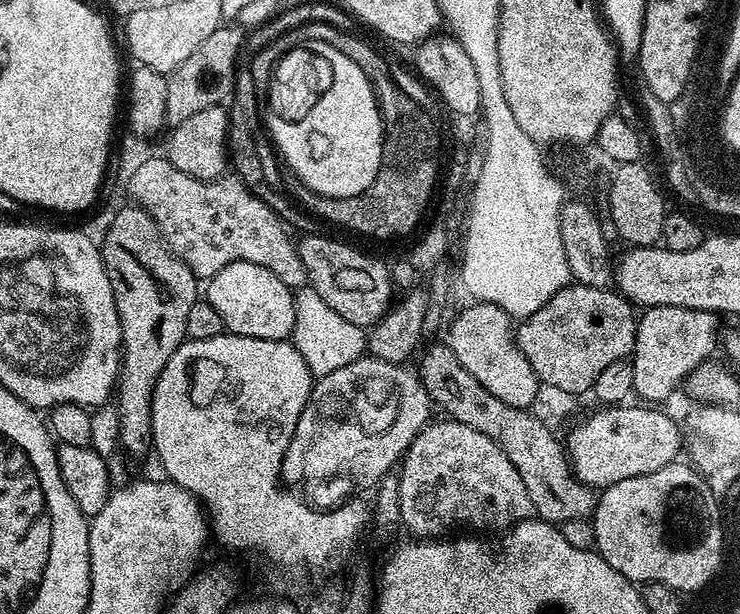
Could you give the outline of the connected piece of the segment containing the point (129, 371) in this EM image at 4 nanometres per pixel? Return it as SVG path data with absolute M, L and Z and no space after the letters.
M127 206L115 210L109 222L109 230L105 240L98 245L100 257L104 259L104 269L110 278L110 286L114 294L114 306L120 319L121 349L124 348L124 364L118 372L116 405L119 410L119 438L117 443L132 456L142 456L151 451L152 443L152 400L156 391L158 378L166 366L166 362L176 352L178 346L186 338L186 318L190 314L190 306L198 298L196 284L198 277L171 252L168 245L160 238L160 231L149 212L135 206Z

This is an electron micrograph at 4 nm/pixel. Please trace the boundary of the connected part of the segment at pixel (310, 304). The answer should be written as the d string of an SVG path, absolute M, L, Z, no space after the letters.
M310 286L299 289L295 293L295 298L296 317L290 340L296 345L298 354L302 354L313 377L319 378L334 370L342 370L342 366L365 355L365 329L354 326L354 322L346 322L346 318L342 318L342 314L330 310L330 306L326 306L326 301Z

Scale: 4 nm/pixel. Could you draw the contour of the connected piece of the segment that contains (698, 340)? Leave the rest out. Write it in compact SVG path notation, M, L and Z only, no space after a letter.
M682 306L643 309L636 321L635 346L630 357L634 370L633 393L648 404L662 404L668 399L697 366L715 355L713 352L720 344L720 320L717 313Z

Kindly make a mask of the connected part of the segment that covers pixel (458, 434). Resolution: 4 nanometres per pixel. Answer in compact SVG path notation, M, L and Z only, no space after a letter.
M453 420L441 421L429 423L416 435L402 458L402 467L398 472L401 525L407 528L410 532L408 534L415 539L441 539L453 533L450 531L457 526L471 531L500 532L519 521L533 517L535 512L533 503L530 502L530 494L527 493L518 470L501 447L470 426Z

